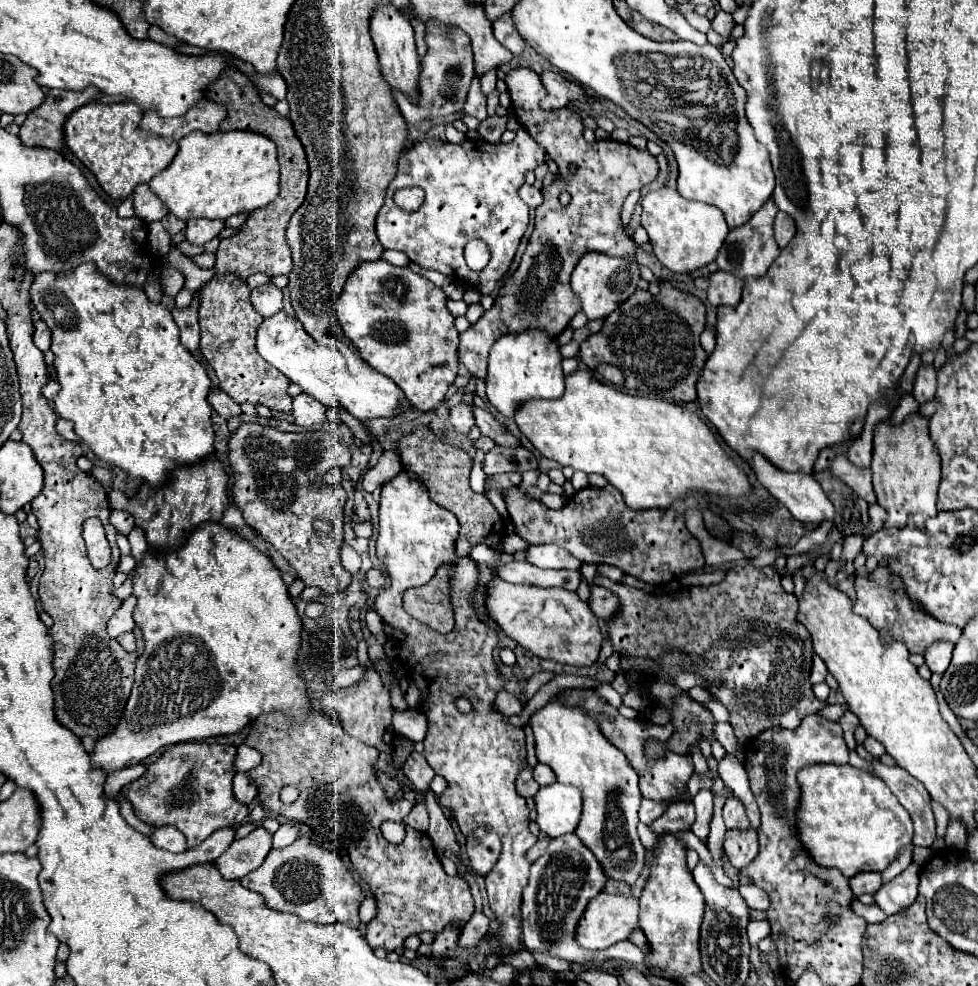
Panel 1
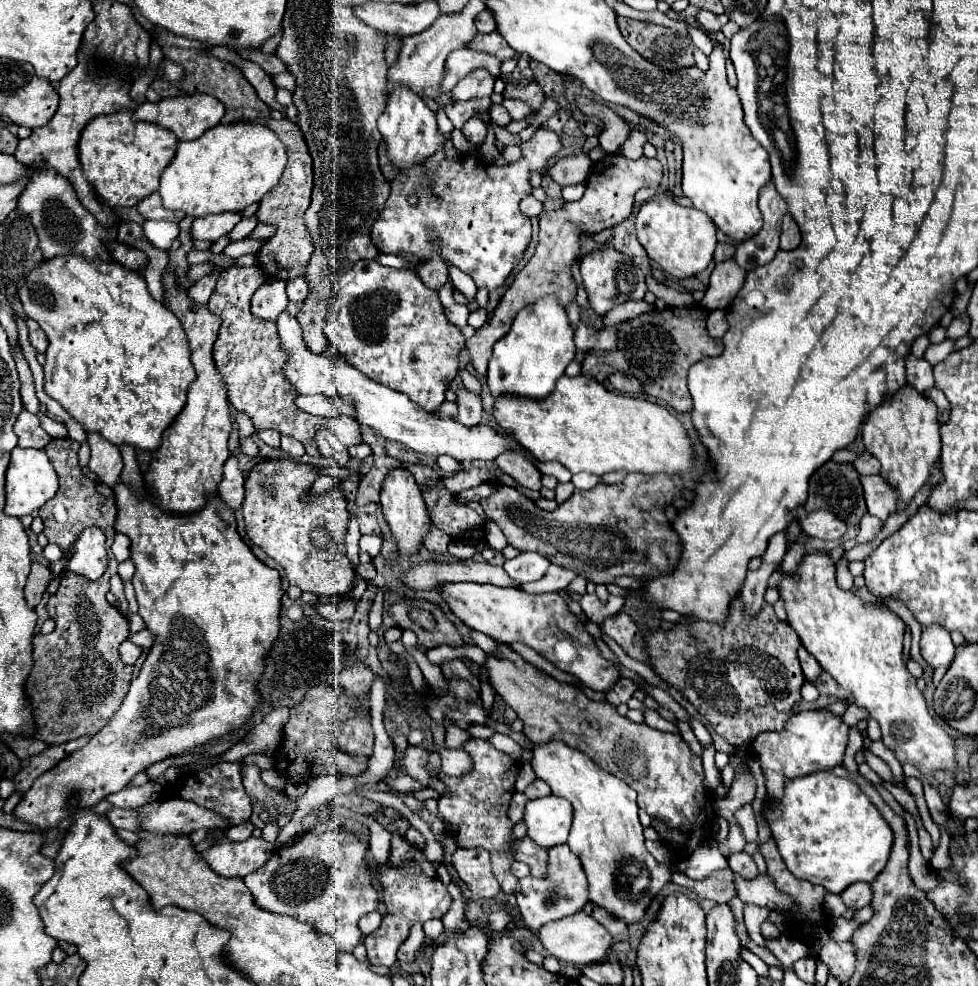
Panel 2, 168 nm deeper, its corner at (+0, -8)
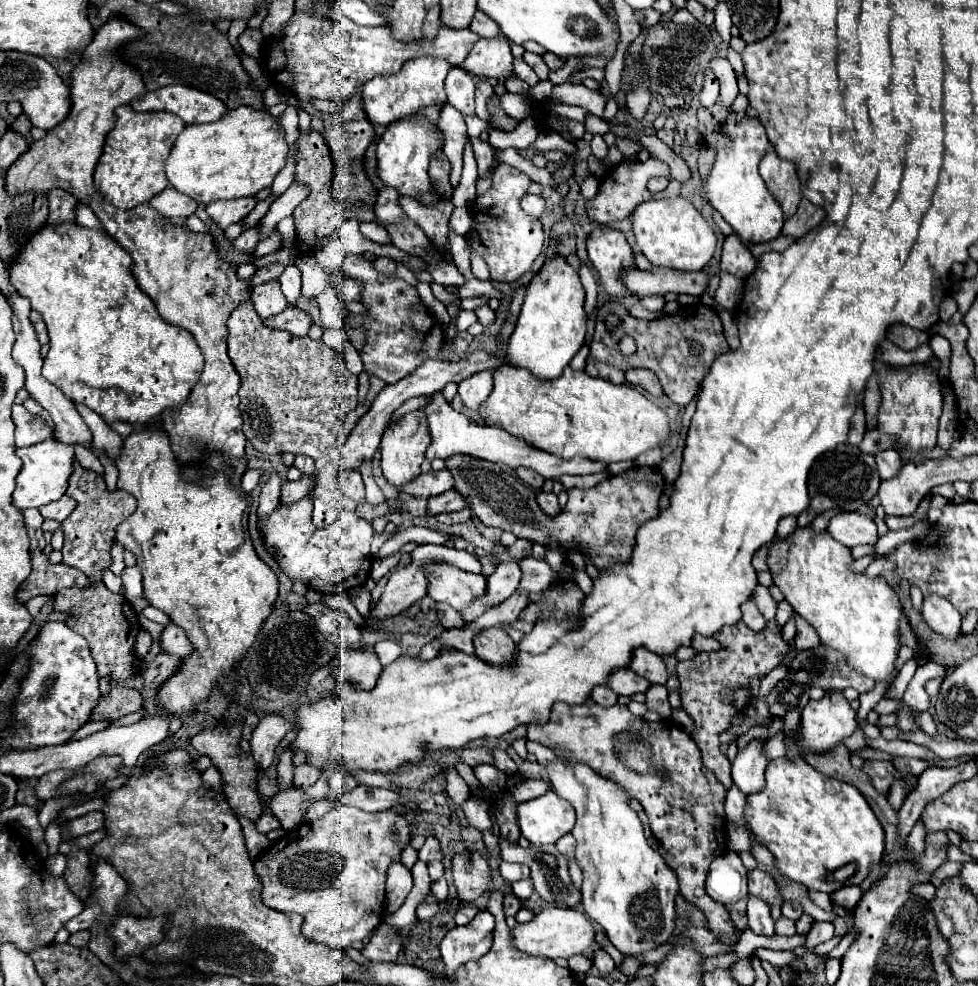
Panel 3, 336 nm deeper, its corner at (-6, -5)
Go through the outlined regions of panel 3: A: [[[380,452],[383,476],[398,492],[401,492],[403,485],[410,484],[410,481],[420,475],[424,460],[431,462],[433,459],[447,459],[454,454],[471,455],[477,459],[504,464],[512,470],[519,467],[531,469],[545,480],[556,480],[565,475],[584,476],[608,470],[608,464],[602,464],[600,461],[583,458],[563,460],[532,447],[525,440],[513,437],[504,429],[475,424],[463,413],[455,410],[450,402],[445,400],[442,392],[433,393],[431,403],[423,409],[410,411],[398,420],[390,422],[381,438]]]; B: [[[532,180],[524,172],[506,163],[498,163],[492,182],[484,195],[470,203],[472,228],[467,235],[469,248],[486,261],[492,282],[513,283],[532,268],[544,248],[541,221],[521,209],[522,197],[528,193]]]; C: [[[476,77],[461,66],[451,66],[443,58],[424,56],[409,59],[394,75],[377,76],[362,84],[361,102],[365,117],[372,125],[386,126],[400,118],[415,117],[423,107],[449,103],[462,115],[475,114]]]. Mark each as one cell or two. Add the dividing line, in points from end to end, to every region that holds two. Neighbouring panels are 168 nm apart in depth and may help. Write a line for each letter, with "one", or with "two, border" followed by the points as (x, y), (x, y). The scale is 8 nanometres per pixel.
A: two, border (422, 409), (426, 417), (427, 429), (431, 439), (424, 452), (426, 459)
B: one
C: two, border (452, 66), (447, 72), (444, 81), (446, 102)

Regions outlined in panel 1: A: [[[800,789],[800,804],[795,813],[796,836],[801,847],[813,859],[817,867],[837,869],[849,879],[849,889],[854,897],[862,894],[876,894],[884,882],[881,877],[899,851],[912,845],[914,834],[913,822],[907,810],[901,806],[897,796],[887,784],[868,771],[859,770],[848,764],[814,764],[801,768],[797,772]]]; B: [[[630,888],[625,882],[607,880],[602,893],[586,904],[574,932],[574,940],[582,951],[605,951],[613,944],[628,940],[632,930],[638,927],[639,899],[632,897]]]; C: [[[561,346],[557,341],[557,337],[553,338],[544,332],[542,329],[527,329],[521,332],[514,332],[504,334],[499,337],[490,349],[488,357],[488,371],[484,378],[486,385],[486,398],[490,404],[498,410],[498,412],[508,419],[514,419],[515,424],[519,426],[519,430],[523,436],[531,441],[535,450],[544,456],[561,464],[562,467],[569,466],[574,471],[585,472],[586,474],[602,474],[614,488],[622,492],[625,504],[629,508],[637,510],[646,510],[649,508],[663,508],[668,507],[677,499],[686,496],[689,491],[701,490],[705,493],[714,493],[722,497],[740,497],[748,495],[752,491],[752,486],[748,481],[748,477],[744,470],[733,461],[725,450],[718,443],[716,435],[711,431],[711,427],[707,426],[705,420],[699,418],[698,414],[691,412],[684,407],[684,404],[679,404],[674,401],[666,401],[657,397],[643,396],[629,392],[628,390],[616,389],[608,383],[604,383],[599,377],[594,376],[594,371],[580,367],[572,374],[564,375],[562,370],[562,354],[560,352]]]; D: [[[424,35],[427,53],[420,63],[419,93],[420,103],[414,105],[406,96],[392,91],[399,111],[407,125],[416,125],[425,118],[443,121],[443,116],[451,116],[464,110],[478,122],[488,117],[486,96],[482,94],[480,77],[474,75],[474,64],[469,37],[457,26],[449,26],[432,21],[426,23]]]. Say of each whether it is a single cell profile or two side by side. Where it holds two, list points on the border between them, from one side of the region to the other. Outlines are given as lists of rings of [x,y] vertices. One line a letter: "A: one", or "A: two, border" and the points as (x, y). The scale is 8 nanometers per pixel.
A: two, border (880, 873), (878, 871), (859, 871), (847, 878)
B: two, border (602, 893), (617, 894), (631, 896)
C: two, border (564, 375), (564, 390), (561, 395), (556, 398), (528, 399), (516, 408), (514, 418)
D: two, border (474, 75), (471, 78), (462, 105), (463, 109)

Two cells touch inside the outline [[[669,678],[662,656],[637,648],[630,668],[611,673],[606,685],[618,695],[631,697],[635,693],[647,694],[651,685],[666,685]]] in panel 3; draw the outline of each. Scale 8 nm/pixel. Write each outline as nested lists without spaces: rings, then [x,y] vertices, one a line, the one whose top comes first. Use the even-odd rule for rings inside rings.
[[[637,648],[633,654],[630,668],[640,677],[644,677],[652,685],[666,685],[669,678],[662,656],[650,653],[646,648]]]
[[[631,668],[619,669],[611,673],[606,685],[618,695],[631,697],[635,693],[647,694],[652,683],[638,676]]]

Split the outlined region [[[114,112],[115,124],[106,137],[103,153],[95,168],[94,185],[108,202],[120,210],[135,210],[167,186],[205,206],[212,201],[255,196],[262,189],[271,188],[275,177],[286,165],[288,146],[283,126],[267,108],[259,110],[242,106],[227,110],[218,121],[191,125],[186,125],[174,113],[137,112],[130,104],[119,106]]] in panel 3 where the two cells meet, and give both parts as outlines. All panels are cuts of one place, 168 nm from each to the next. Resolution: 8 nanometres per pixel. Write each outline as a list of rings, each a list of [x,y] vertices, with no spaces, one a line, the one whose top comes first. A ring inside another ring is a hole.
[[[130,104],[119,106],[114,112],[115,124],[106,137],[103,153],[95,168],[94,185],[115,208],[135,210],[170,186],[165,162],[186,124],[174,113],[137,112]]]
[[[267,108],[227,110],[218,121],[186,125],[165,162],[170,187],[198,204],[255,196],[268,187],[286,165],[288,146],[283,126]]]

